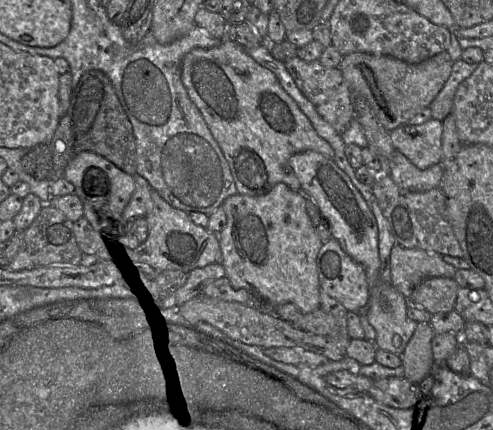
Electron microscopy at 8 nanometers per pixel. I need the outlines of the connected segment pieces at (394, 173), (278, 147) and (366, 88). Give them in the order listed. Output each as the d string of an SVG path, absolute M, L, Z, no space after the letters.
M395 151L388 164L388 173L400 187L413 191L427 191L439 187L443 176L443 164L426 169L415 166L405 155Z
M224 38L216 47L192 49L182 60L181 80L228 161L239 194L264 195L278 183L302 192L290 158L297 153L315 151L333 159L331 145L317 134L308 117L282 88L276 75L260 65L236 42Z
M448 49L416 64L392 56L354 52L344 55L339 69L350 94L362 96L377 120L388 131L392 131L408 124L417 112L430 106L450 77L453 63Z

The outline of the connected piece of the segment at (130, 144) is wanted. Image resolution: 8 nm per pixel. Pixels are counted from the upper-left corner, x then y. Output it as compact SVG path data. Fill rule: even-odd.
M89 70L79 79L72 91L69 108L61 117L49 146L58 178L63 177L68 163L81 152L98 154L113 163L123 172L132 176L137 175L137 149L132 123L121 105L111 80L101 70Z

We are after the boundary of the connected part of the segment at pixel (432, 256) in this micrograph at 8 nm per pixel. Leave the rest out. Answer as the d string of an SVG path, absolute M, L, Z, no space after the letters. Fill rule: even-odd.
M395 244L390 254L391 284L410 299L413 289L425 278L453 278L456 271L434 251Z

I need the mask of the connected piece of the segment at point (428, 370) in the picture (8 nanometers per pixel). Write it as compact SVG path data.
M419 322L401 357L401 366L406 379L419 383L433 372L435 361L432 339L436 332L429 322Z

